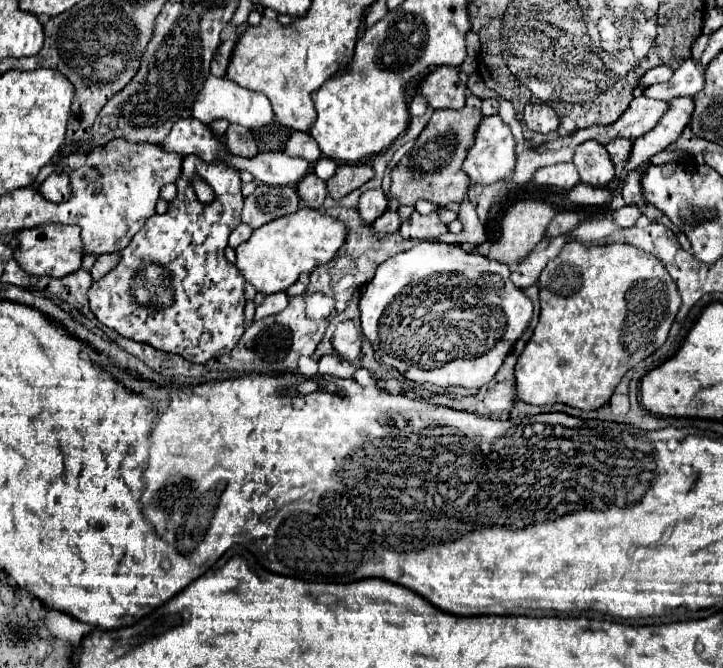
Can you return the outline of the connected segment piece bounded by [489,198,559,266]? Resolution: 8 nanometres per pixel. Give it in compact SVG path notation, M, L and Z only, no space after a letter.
M529 198L529 200L519 200L515 204L511 204L505 212L505 234L501 236L499 242L491 244L493 248L491 248L489 256L493 260L501 260L501 262L513 266L519 258L525 258L535 248L537 242L541 242L549 222L555 218L557 212L559 210L553 204L545 202L545 200L531 200Z

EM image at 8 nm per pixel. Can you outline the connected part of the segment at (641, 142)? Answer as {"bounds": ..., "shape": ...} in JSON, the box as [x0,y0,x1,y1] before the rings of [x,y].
{"bounds":[621,96,695,182],"shape":[[[679,96],[679,98],[669,100],[669,108],[659,118],[657,126],[635,140],[631,156],[629,156],[629,164],[621,174],[621,182],[623,182],[625,172],[639,168],[639,164],[647,164],[653,154],[669,148],[681,136],[685,126],[691,122],[693,108],[695,104],[691,96]]]}

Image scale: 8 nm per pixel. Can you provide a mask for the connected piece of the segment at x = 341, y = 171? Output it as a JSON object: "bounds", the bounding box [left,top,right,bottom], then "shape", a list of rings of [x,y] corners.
{"bounds":[327,164,375,200],"shape":[[[339,164],[335,174],[327,180],[327,192],[333,200],[341,200],[349,192],[363,186],[367,180],[375,176],[371,166],[351,166],[351,164]]]}

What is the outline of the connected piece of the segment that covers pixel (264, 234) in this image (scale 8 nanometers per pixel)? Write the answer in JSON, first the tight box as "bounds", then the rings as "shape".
{"bounds":[235,206,347,296],"shape":[[[301,206],[293,214],[281,216],[275,222],[267,222],[265,226],[257,228],[253,236],[235,250],[237,268],[245,280],[257,288],[257,292],[263,292],[265,296],[283,292],[293,282],[297,282],[301,274],[309,274],[317,266],[331,262],[337,250],[345,244],[345,238],[347,228],[341,220],[327,216],[321,210]]]}

